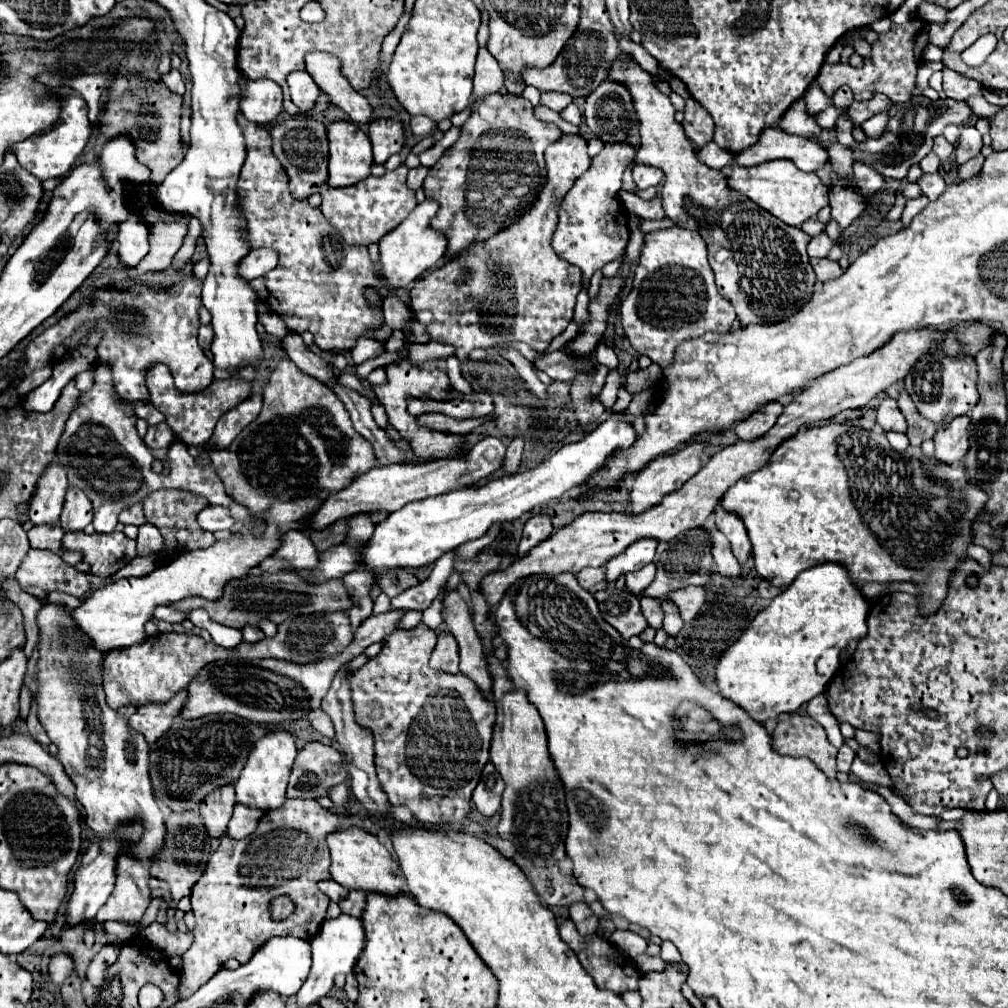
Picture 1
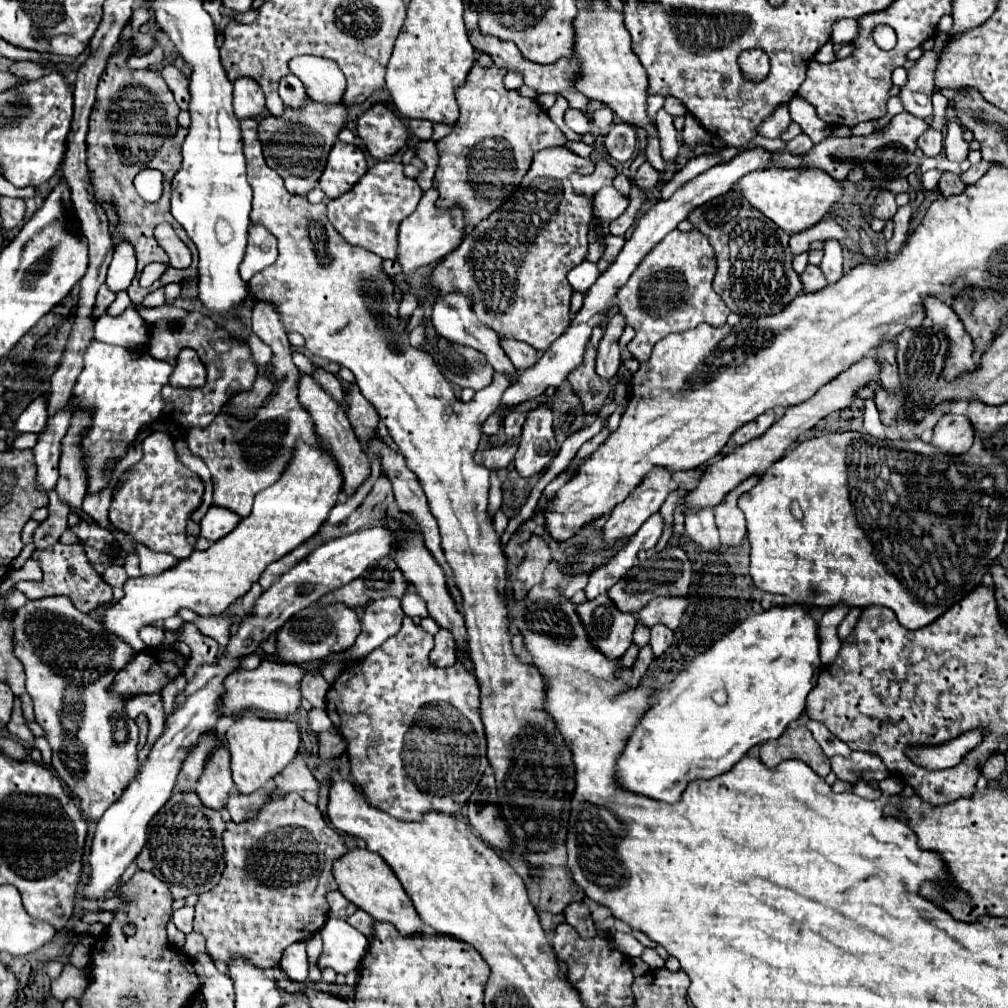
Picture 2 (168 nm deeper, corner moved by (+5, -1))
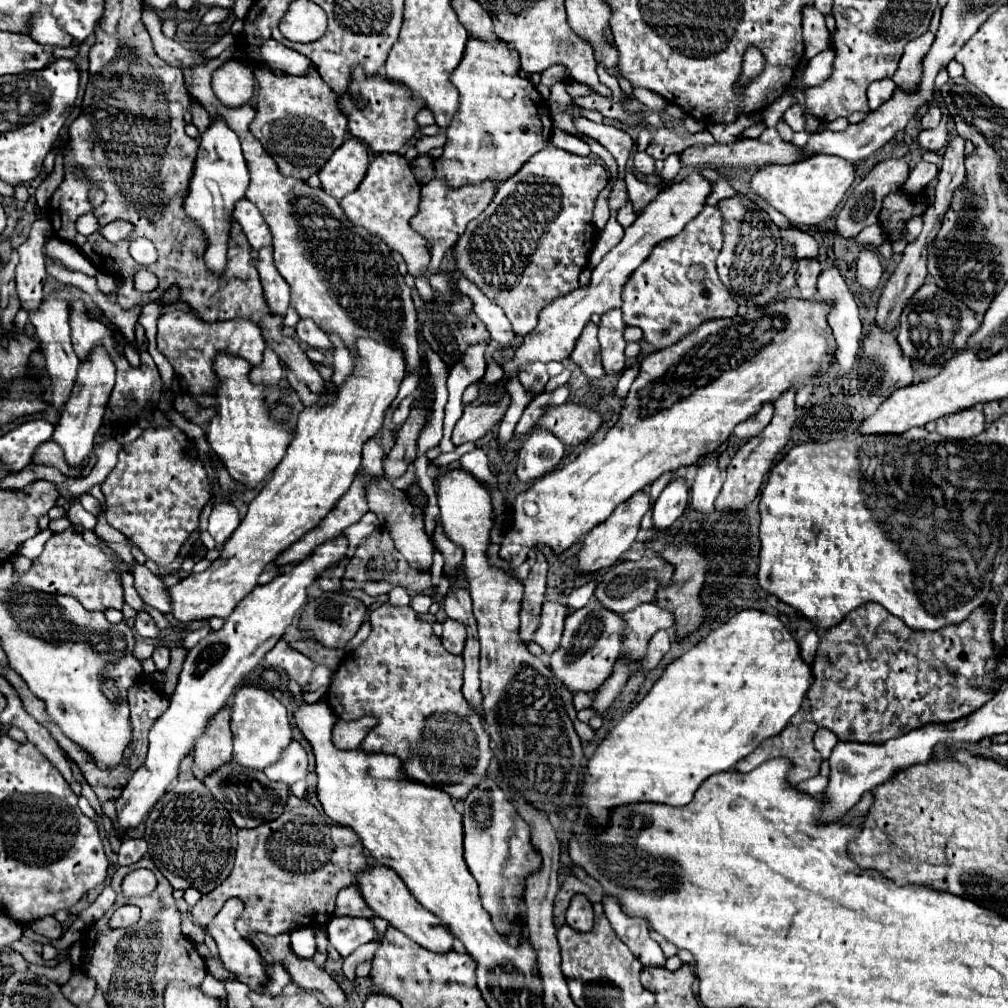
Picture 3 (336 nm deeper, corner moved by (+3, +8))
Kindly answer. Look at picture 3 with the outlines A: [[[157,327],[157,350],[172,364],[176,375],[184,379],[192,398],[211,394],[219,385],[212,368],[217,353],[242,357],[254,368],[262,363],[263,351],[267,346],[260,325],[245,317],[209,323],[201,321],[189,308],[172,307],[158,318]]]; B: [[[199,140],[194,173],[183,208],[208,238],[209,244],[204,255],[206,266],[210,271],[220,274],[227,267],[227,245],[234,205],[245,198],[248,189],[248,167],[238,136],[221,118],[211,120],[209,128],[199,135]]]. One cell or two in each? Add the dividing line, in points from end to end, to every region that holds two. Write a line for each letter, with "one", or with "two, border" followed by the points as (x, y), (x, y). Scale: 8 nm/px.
A: one
B: one

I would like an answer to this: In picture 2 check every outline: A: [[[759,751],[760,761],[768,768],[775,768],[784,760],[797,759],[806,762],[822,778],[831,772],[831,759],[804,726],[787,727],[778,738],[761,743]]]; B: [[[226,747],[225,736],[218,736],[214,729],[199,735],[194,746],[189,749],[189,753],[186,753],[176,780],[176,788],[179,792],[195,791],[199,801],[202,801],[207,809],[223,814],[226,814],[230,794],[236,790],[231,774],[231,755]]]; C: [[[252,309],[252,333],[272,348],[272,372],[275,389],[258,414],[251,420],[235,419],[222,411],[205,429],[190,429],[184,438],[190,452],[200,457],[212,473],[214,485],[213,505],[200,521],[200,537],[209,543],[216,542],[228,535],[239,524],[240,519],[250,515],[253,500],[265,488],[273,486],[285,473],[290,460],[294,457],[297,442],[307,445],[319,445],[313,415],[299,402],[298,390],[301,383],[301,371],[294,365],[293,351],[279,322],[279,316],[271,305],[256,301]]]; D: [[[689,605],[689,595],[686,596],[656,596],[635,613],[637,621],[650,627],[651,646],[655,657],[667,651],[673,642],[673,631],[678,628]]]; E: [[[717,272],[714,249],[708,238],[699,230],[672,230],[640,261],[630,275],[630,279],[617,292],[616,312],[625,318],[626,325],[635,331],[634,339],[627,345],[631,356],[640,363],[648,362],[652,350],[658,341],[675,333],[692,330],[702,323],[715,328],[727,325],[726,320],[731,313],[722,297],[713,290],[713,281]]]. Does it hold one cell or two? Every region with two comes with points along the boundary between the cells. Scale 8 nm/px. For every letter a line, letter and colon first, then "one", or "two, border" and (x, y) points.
A: one
B: two, border (225, 748), (217, 748), (209, 756), (194, 786), (195, 790)
C: two, border (213, 505), (220, 505), (231, 509), (240, 518)
D: two, border (651, 629), (656, 623), (663, 623), (672, 631)
E: one

